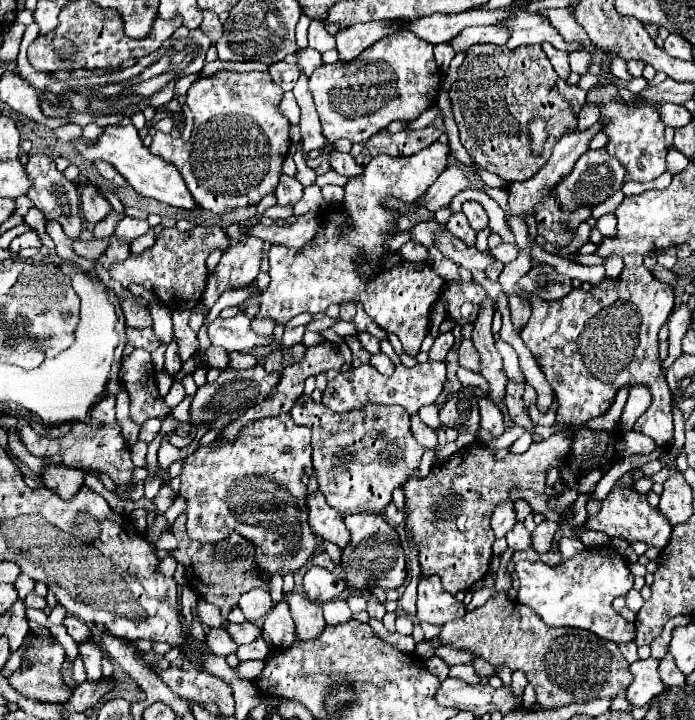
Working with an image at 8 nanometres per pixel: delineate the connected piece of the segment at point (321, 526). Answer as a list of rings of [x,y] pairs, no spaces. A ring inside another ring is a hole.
[[[320,490],[312,492],[306,498],[306,506],[308,506],[308,524],[312,532],[322,536],[324,540],[338,544],[340,548],[346,546],[346,538],[350,536],[346,534],[346,526],[342,526],[342,514],[338,514],[326,504]]]

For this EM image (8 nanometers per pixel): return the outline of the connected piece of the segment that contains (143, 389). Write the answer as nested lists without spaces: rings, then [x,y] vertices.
[[[136,348],[130,356],[124,358],[120,380],[126,392],[130,394],[130,420],[136,424],[146,422],[148,418],[160,420],[168,414],[168,406],[162,402],[156,388],[156,370],[152,366],[150,352]]]

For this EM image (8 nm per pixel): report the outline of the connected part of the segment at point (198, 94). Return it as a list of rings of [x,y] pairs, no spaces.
[[[220,70],[214,76],[198,78],[188,88],[186,106],[194,116],[192,136],[188,142],[180,138],[172,138],[166,132],[154,132],[150,152],[160,156],[166,162],[172,162],[182,174],[194,202],[210,212],[224,214],[234,208],[244,208],[250,204],[258,204],[266,194],[274,192],[278,178],[282,174],[282,162],[286,158],[290,138],[290,122],[286,116],[278,112],[278,102],[284,90],[272,82],[268,72],[228,72]]]

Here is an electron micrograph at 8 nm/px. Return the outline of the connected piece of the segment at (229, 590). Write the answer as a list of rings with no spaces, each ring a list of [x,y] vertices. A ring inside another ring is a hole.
[[[180,514],[172,524],[164,516],[156,516],[154,524],[148,526],[142,532],[142,536],[150,544],[156,544],[164,532],[170,532],[178,540],[178,548],[170,550],[170,556],[178,564],[184,566],[184,572],[186,572],[186,578],[188,578],[186,584],[192,586],[194,590],[198,588],[198,594],[202,596],[202,600],[218,606],[222,618],[228,618],[230,610],[234,606],[238,606],[238,598],[244,592],[250,592],[254,588],[266,588],[266,590],[270,590],[270,576],[266,576],[258,568],[258,564],[254,560],[256,546],[250,540],[244,540],[238,532],[230,534],[228,538],[224,538],[224,540],[220,540],[216,544],[200,544],[200,542],[194,542],[194,540],[188,538],[188,534],[186,534],[186,514]],[[190,578],[194,578],[194,580],[190,580]]]

